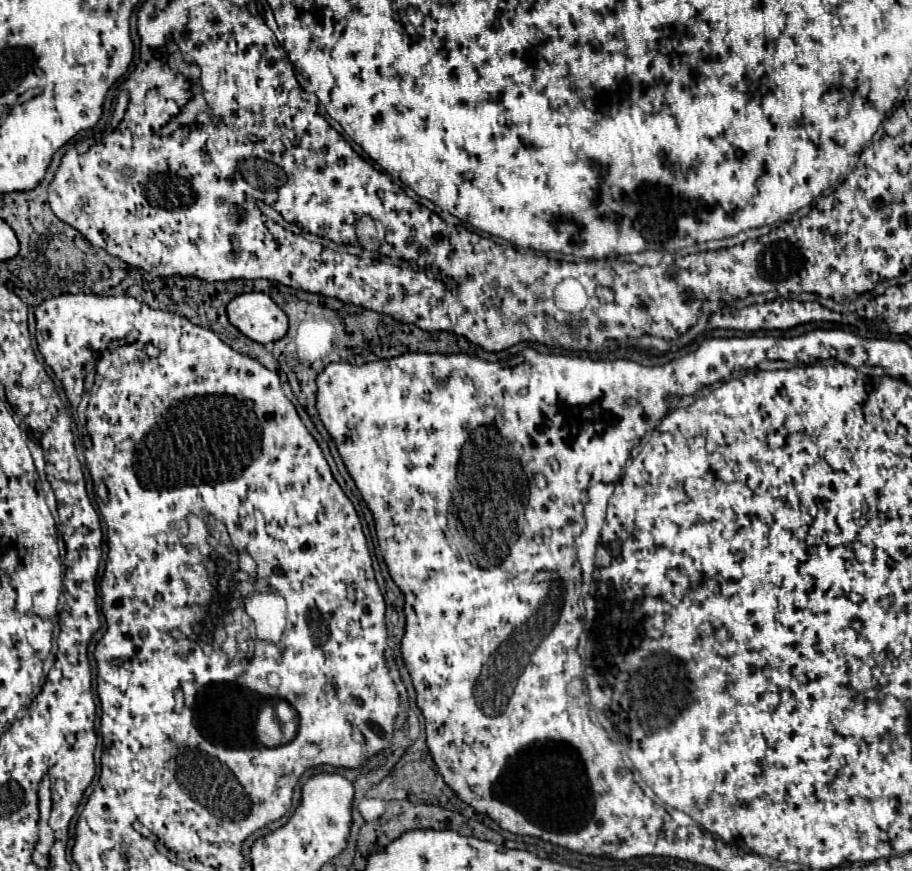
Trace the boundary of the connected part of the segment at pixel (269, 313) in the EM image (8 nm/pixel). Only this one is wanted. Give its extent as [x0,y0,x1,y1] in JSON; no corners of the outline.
[227,292,287,344]

